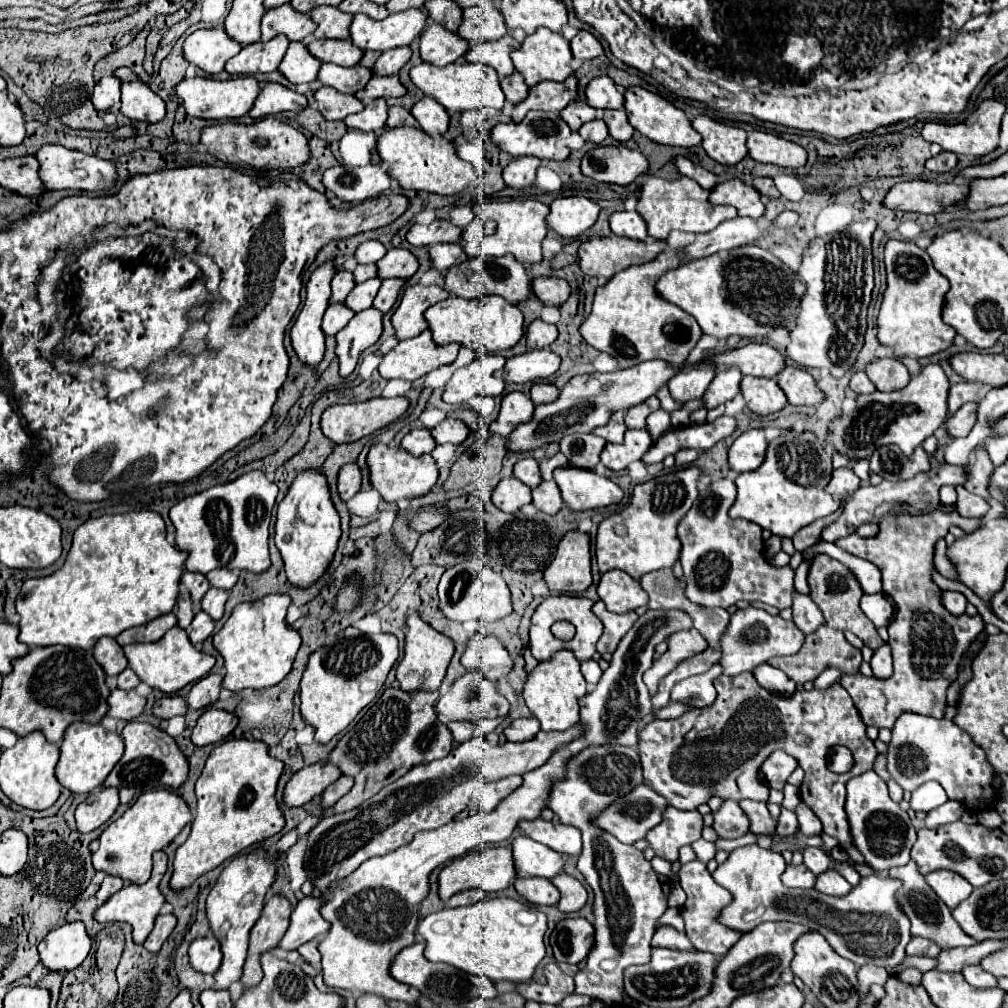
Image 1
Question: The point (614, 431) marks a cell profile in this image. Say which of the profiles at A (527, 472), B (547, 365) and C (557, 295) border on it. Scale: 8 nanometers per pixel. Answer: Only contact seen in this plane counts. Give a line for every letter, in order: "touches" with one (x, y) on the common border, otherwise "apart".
A: apart
B: apart
C: apart

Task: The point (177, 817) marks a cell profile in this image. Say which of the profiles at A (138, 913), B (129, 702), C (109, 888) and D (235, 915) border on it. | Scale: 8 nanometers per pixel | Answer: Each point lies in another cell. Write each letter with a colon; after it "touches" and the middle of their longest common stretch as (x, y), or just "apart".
A: touches (151, 870)
B: apart
C: touches (117, 877)
D: apart

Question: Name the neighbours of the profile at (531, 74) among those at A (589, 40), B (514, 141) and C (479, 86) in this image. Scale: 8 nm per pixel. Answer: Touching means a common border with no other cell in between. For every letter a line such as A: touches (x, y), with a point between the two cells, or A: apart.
A: touches (570, 49)
B: apart
C: apart

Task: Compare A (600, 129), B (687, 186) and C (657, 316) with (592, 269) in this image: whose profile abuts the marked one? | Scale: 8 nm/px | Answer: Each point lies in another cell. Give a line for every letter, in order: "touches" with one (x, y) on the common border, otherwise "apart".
A: apart
B: touches (657, 238)
C: touches (634, 265)

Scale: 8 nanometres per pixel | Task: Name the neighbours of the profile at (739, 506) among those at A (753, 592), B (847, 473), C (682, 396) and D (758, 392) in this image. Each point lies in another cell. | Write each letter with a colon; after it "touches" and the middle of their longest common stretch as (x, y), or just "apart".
A: touches (744, 518)
B: touches (827, 491)
C: apart
D: apart

